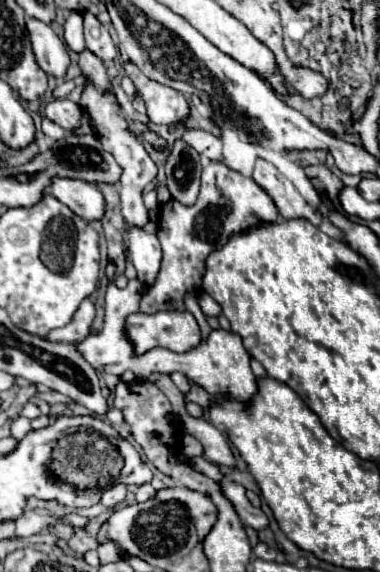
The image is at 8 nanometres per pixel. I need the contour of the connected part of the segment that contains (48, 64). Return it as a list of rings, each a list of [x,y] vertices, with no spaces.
[[[27,18],[25,22],[27,22],[29,38],[33,44],[33,54],[39,68],[47,76],[55,76],[55,78],[65,76],[71,60],[69,60],[67,46],[63,44],[63,40],[51,30],[49,24],[37,22],[35,18]]]

